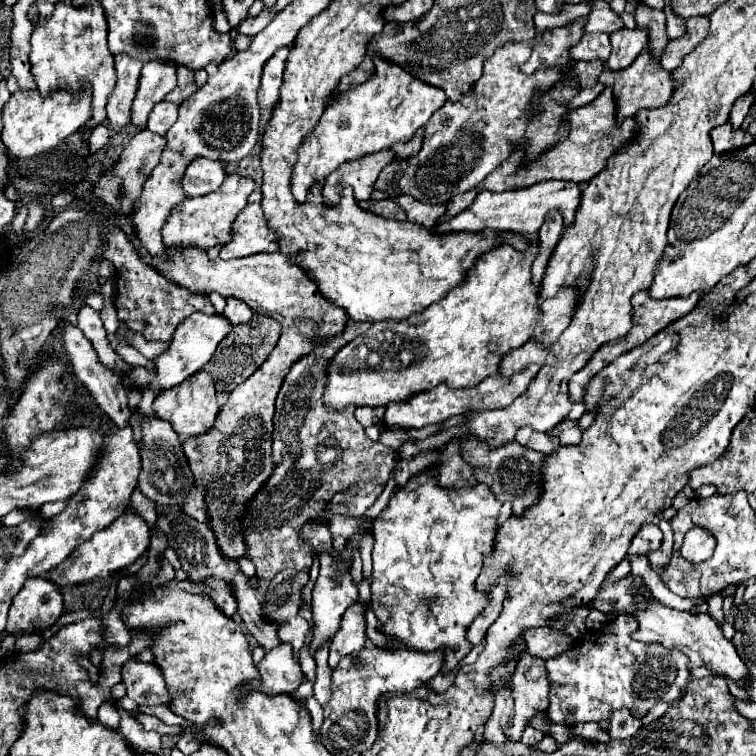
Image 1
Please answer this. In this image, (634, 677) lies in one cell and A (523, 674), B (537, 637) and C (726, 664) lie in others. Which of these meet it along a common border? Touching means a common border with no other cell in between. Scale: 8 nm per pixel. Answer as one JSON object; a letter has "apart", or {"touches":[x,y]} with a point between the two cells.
{"A":{"touches":[551,684]},"B":{"touches":[561,652]},"C":{"touches":[658,642]}}

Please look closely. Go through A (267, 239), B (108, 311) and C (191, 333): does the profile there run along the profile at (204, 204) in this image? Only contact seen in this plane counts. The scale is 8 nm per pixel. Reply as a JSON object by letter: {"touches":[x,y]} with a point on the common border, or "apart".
{"A":{"touches":[232,225]},"B":"apart","C":"apart"}

